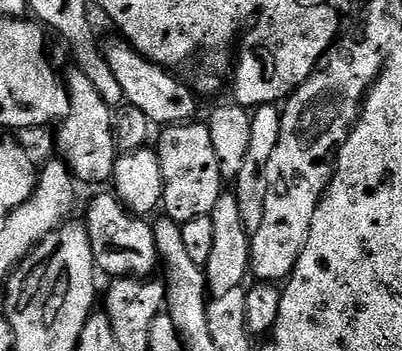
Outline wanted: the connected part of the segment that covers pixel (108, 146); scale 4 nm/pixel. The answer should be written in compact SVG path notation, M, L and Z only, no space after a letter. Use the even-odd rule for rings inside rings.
M73 71L66 77L66 84L70 95L70 111L55 130L56 141L60 144L59 156L68 164L68 169L77 182L84 184L85 181L88 185L111 182L118 156L113 110L103 102L93 83L82 72Z

